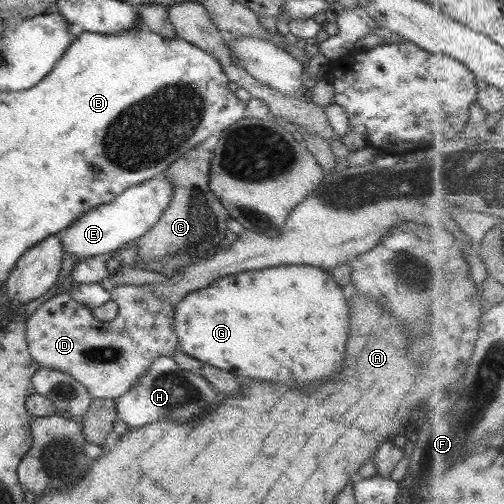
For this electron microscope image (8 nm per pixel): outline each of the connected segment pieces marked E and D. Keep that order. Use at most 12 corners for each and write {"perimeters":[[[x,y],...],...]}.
{"perimeters":[[[163,174],[127,187],[58,235],[79,259],[145,234],[171,200]],[[117,285],[102,322],[69,294],[26,320],[29,354],[93,399],[179,350],[175,304]]]}

